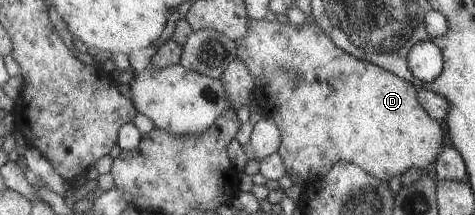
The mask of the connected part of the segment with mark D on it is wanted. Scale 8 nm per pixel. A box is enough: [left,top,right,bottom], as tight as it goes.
[235,18,446,183]

